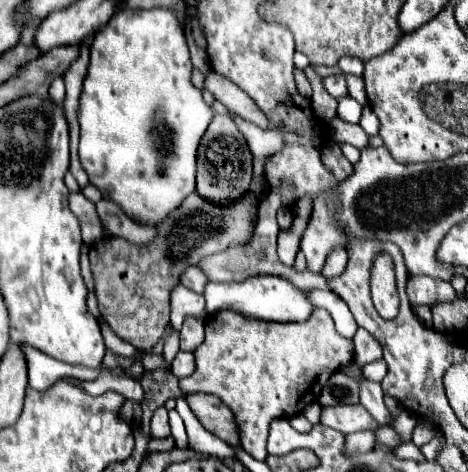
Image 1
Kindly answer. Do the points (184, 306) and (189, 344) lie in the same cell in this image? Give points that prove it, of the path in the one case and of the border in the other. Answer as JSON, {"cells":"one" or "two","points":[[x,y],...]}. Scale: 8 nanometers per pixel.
{"cells":"two","points":[[180,331],[182,329],[182,324],[184,324],[184,320],[186,320],[187,317],[205,319]]}

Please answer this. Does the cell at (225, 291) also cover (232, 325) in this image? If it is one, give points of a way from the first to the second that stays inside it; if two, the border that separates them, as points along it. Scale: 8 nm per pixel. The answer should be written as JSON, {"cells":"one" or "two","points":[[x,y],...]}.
{"cells":"two","points":[[209,315],[221,311],[230,311],[243,316],[245,319],[259,320],[261,323],[292,323],[307,320],[311,313]]}

